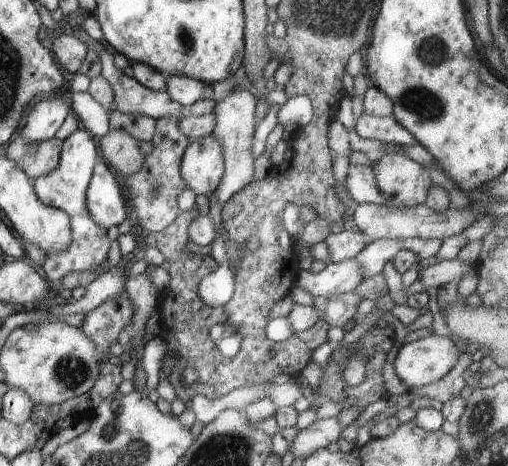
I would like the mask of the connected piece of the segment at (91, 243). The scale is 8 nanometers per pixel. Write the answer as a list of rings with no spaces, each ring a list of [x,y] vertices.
[[[83,127],[75,130],[63,141],[57,169],[53,169],[49,175],[41,175],[33,182],[37,197],[47,207],[53,207],[57,211],[69,215],[72,242],[63,251],[47,253],[41,272],[49,279],[50,284],[57,285],[69,272],[81,273],[81,271],[97,271],[107,263],[111,239],[107,236],[107,230],[95,223],[91,213],[87,211],[87,188],[93,175],[93,169],[97,163],[99,149],[93,141],[93,136]]]

